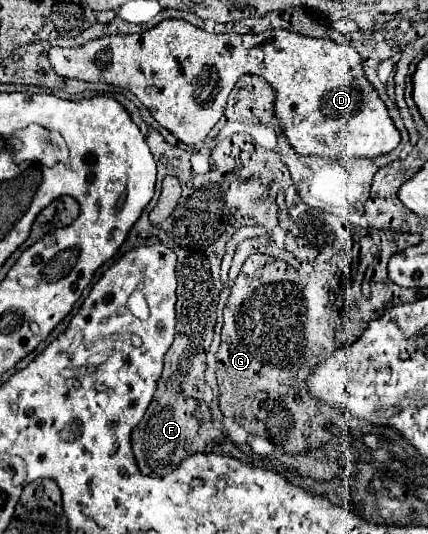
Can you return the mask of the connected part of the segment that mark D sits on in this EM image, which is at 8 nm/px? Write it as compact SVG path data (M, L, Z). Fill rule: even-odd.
M166 19L144 33L100 37L70 49L52 47L48 51L48 59L54 71L62 77L92 83L104 81L108 85L128 89L150 109L152 117L164 129L174 133L186 145L204 141L216 121L223 116L232 87L236 85L238 77L242 77L242 73L254 73L272 85L276 93L280 127L298 155L374 159L390 153L400 143L400 133L394 127L386 105L364 77L358 51L352 45L340 45L330 39L304 37L286 29L270 29L260 35L216 35L194 27L184 19Z

